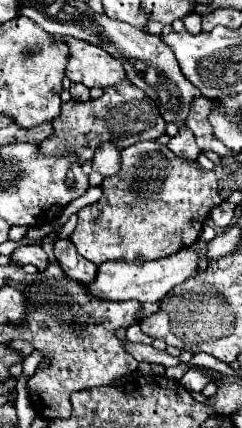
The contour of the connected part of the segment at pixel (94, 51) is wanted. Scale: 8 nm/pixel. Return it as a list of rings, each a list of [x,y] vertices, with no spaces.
[[[56,35],[56,39],[66,41],[70,47],[70,59],[66,65],[66,77],[70,81],[100,89],[114,87],[122,81],[130,81],[124,71],[124,65],[116,61],[112,55],[108,55],[102,47],[90,45],[88,41],[74,37]]]

